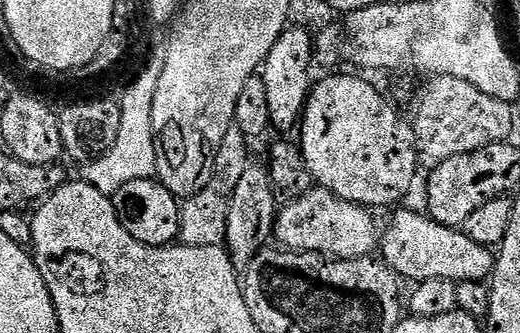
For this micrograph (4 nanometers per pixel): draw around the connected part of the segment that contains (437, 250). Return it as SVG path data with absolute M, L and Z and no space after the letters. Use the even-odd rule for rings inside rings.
M397 208L392 217L388 234L382 237L383 260L389 269L401 278L409 277L412 283L426 279L450 279L461 281L484 281L491 278L494 253L489 246L474 243L459 228L439 225L423 212Z

